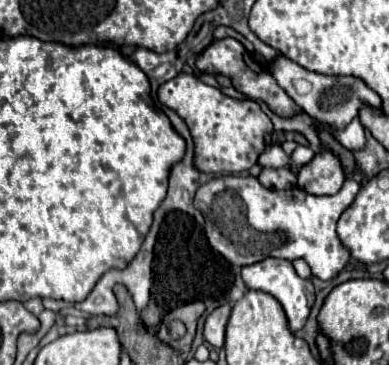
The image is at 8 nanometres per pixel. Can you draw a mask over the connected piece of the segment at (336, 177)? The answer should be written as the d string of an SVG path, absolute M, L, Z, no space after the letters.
M321 147L321 151L315 153L307 165L303 165L303 169L297 173L297 179L299 187L311 195L335 195L341 189L345 175L339 157Z

